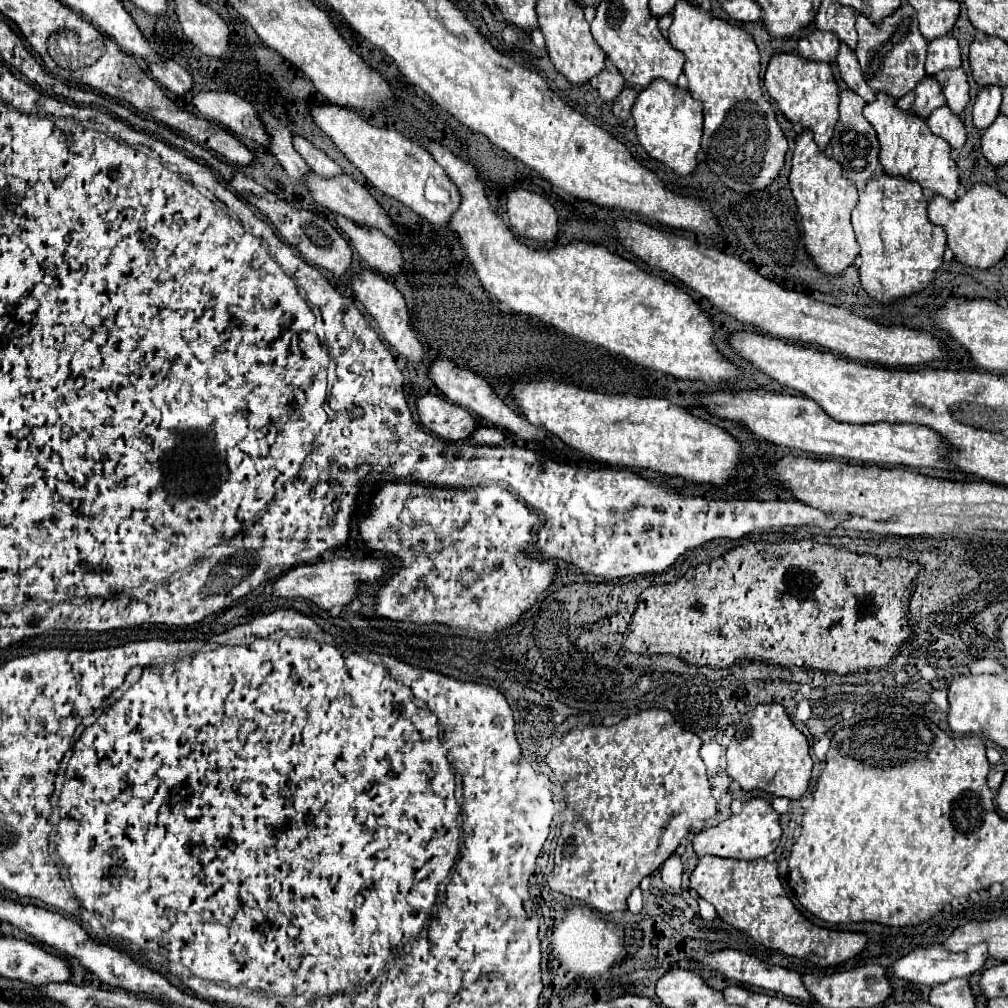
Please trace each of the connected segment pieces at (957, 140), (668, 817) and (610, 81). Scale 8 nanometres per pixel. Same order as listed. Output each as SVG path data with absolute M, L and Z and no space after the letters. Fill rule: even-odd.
M941 106L937 108L931 116L929 116L929 128L933 134L941 136L951 150L957 150L965 144L965 126L963 120L959 116L955 116L949 106Z
M643 710L635 716L629 716L625 720L621 720L617 726L589 726L583 730L571 730L569 734L565 734L559 742L559 746L555 746L549 754L547 754L547 764L553 770L555 780L561 784L561 788L565 790L565 802L567 802L567 810L565 810L565 820L561 824L561 832L557 838L557 846L555 846L555 854L553 854L553 870L547 876L547 882L551 886L551 890L561 892L565 896L577 898L587 902L589 906L593 906L599 912L617 912L617 910L625 910L627 908L627 898L633 892L633 888L639 886L639 882L649 876L653 870L657 870L679 846L681 838L689 834L691 824L695 820L709 820L717 814L717 800L711 794L711 784L709 784L709 776L707 776L707 768L703 766L703 760L699 756L699 748L701 748L701 738L695 736L693 732L683 730L675 718L665 712L665 710Z
M607 62L607 66L605 66L605 70L597 76L597 92L599 92L599 96L601 96L601 100L603 102L615 102L617 100L617 96L621 94L621 90L625 88L623 86L623 78L619 76L619 72L617 72L617 68L611 64L611 62Z

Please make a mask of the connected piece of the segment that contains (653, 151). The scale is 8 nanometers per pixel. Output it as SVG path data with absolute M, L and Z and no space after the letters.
M653 80L653 84L637 96L633 120L637 140L651 158L669 166L677 176L689 176L695 170L703 134L703 104L695 102L687 90L671 86L665 80Z

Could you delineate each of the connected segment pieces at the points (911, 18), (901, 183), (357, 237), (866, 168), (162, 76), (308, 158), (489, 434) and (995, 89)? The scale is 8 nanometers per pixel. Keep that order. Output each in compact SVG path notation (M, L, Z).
M903 2L893 16L885 18L881 22L881 28L875 28L875 24L867 22L865 16L857 16L855 28L859 34L855 54L861 64L865 82L875 92L885 92L897 100L907 92L911 92L925 78L923 66L925 66L927 42L917 28L917 12L907 2Z
M885 174L871 178L853 210L853 230L861 246L861 286L879 304L891 306L901 298L925 290L943 262L945 232L929 222L927 200L919 184L913 184L911 180Z
M335 216L339 228L343 234L349 238L353 244L355 252L365 260L365 264L381 274L397 276L401 274L403 268L403 258L399 246L387 238L381 230L365 226L365 224L355 224L345 216Z
M843 90L839 94L841 104L839 104L839 122L835 126L835 134L831 138L831 156L841 164L845 176L853 182L867 182L877 166L879 166L879 142L875 136L875 130L869 126L869 122L863 118L863 106L865 100L857 96L853 90Z
M173 60L149 62L149 70L151 70L153 80L157 80L163 88L175 92L177 96L185 96L193 86L193 80L191 80L189 72Z
M293 136L293 148L301 154L301 158L307 162L307 166L317 172L323 178L331 178L331 176L341 176L343 170L321 150L317 150L309 140L301 138L301 136Z
M485 425L475 429L473 438L477 444L501 444L505 436L499 426Z
M983 86L975 104L973 104L973 124L979 130L985 130L999 116L1001 106L1001 88L999 86Z

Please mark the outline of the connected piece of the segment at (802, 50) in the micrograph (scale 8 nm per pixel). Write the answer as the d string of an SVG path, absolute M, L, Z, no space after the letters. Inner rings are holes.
M813 30L797 42L797 54L807 62L835 62L839 40L831 32Z

